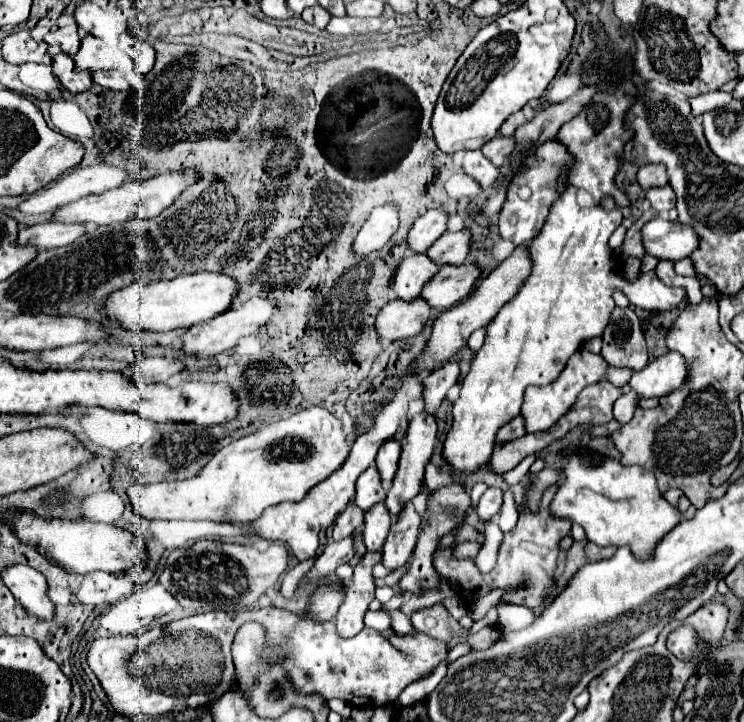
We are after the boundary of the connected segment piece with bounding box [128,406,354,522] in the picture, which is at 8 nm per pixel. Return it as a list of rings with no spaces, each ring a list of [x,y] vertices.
[[[308,408],[302,410],[288,420],[274,422],[264,426],[262,432],[254,432],[244,436],[220,452],[202,468],[202,472],[190,480],[182,482],[134,482],[128,488],[132,508],[138,516],[146,520],[164,518],[164,520],[214,520],[214,522],[250,522],[256,520],[268,506],[280,502],[298,502],[306,496],[314,484],[326,480],[332,472],[336,472],[350,450],[354,438],[344,434],[344,424],[340,418],[330,414],[326,408]]]

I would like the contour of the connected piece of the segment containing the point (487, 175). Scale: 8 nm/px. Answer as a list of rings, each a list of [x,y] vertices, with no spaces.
[[[474,150],[466,152],[462,168],[468,176],[472,176],[480,184],[482,190],[496,184],[498,178],[500,178],[500,170],[488,158],[484,158],[480,150],[478,152],[474,152]]]

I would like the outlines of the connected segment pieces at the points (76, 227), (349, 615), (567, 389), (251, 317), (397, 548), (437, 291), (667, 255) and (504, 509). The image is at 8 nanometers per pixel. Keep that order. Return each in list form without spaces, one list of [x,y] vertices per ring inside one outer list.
[[[44,222],[18,232],[18,244],[32,244],[38,250],[60,248],[86,232],[84,224],[60,224],[60,222]]]
[[[368,552],[362,560],[354,566],[352,582],[346,584],[346,598],[336,614],[336,628],[338,636],[352,638],[364,628],[364,614],[368,604],[374,600],[374,576],[372,568],[380,562],[380,552]]]
[[[580,348],[578,352],[574,352],[564,368],[564,372],[558,376],[558,380],[554,380],[554,384],[548,386],[530,386],[524,392],[524,404],[522,404],[522,412],[520,416],[524,418],[524,428],[526,432],[540,432],[540,430],[548,430],[552,428],[560,416],[564,416],[570,406],[574,404],[574,400],[578,398],[578,394],[590,386],[596,384],[603,378],[608,379],[614,386],[621,387],[628,384],[632,374],[629,369],[616,369],[608,366],[606,360],[602,360],[600,354],[592,354],[584,348]]]
[[[250,298],[246,304],[238,306],[238,308],[230,308],[226,312],[222,312],[220,316],[212,318],[212,320],[206,320],[204,324],[196,324],[192,328],[188,328],[182,336],[180,336],[180,346],[186,354],[192,354],[196,358],[210,358],[210,356],[216,356],[224,350],[230,350],[236,346],[236,342],[244,336],[250,336],[254,334],[260,326],[264,326],[272,312],[276,308],[276,302],[268,300],[268,298]]]
[[[408,504],[404,512],[400,512],[398,520],[392,524],[382,550],[382,564],[390,572],[402,568],[410,560],[410,554],[414,552],[420,534],[420,524],[422,524],[422,516],[414,510],[412,504]]]
[[[472,262],[460,266],[440,266],[430,282],[422,288],[420,296],[430,304],[430,308],[442,312],[454,304],[468,298],[474,288],[474,282],[480,276],[480,268]]]
[[[656,216],[642,228],[642,240],[648,254],[660,260],[682,260],[698,248],[698,234],[680,222]]]
[[[507,490],[504,492],[503,504],[499,512],[499,526],[505,533],[512,530],[518,521],[518,510],[513,494]]]

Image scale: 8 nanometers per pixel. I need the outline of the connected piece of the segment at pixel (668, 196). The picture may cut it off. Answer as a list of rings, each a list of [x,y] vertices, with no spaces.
[[[670,184],[662,186],[662,188],[650,188],[646,192],[646,198],[650,200],[652,208],[658,212],[658,214],[666,214],[670,208],[676,206],[676,196],[674,196],[674,190],[670,188]]]

